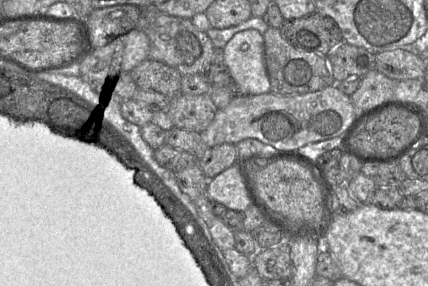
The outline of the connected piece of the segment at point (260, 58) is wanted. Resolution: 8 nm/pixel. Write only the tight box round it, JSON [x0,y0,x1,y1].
[224,29,271,94]

